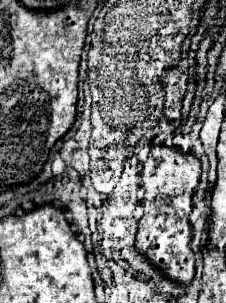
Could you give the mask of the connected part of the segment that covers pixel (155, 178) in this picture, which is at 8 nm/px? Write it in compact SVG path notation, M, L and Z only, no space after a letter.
M157 145L151 147L147 161L143 163L143 217L139 221L139 231L135 239L137 251L147 257L147 261L161 269L165 277L187 285L195 275L195 253L191 251L191 199L201 177L201 163L193 155L183 155L175 147Z

